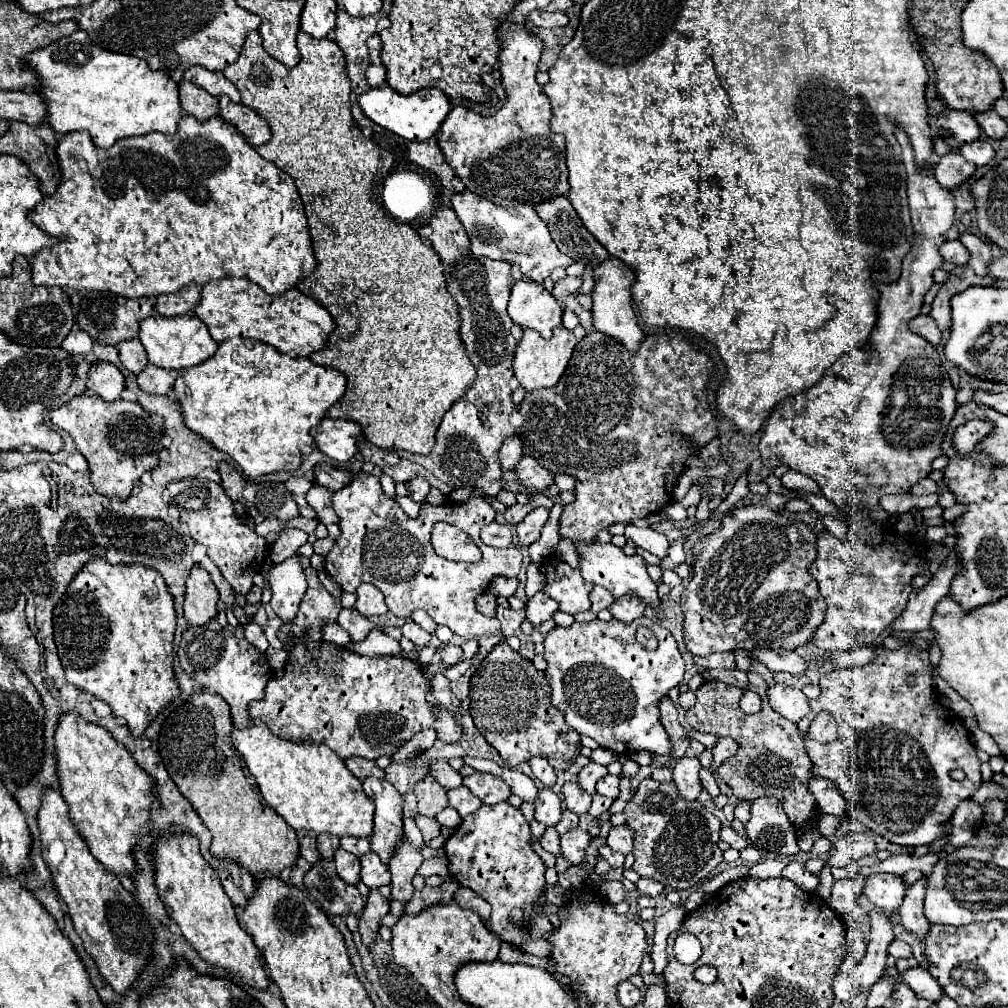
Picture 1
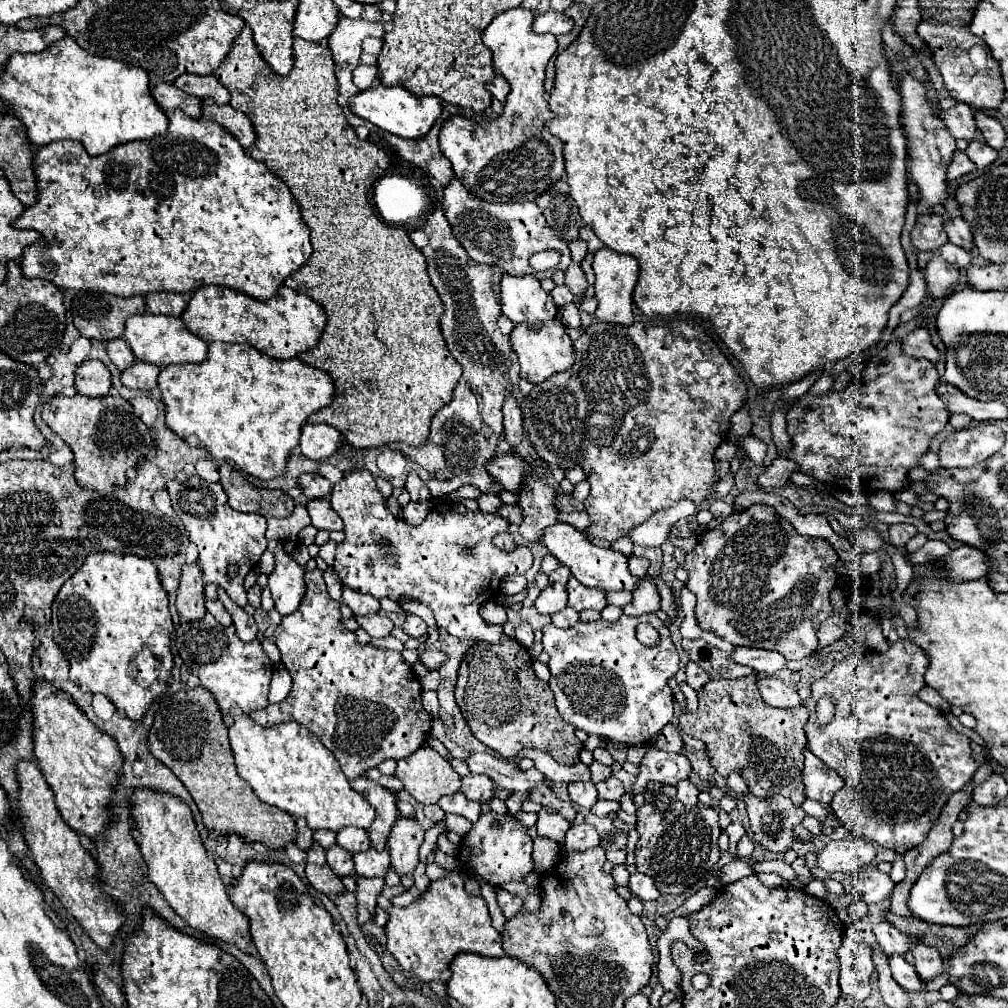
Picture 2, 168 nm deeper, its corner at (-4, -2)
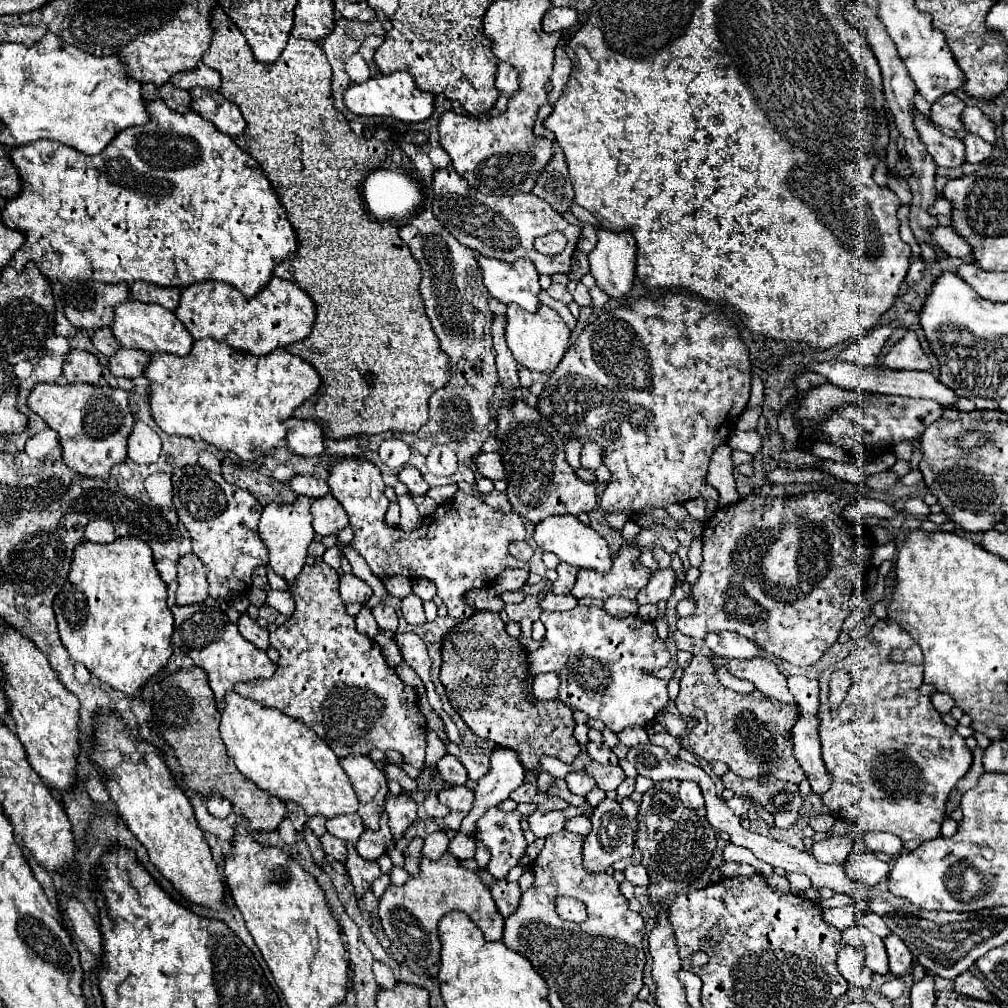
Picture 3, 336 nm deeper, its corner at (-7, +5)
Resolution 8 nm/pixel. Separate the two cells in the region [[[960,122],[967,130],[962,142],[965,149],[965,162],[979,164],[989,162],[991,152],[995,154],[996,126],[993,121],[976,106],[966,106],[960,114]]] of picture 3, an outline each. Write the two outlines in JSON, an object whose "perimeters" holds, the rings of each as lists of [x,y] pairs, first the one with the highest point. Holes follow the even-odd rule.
{"perimeters":[[[[966,106],[960,114],[960,122],[968,133],[977,134],[983,141],[994,145],[996,126],[993,121],[976,106]]],[[[967,133],[962,142],[965,149],[965,162],[969,164],[989,162],[991,152],[995,154],[994,145],[983,141],[977,134]]]]}

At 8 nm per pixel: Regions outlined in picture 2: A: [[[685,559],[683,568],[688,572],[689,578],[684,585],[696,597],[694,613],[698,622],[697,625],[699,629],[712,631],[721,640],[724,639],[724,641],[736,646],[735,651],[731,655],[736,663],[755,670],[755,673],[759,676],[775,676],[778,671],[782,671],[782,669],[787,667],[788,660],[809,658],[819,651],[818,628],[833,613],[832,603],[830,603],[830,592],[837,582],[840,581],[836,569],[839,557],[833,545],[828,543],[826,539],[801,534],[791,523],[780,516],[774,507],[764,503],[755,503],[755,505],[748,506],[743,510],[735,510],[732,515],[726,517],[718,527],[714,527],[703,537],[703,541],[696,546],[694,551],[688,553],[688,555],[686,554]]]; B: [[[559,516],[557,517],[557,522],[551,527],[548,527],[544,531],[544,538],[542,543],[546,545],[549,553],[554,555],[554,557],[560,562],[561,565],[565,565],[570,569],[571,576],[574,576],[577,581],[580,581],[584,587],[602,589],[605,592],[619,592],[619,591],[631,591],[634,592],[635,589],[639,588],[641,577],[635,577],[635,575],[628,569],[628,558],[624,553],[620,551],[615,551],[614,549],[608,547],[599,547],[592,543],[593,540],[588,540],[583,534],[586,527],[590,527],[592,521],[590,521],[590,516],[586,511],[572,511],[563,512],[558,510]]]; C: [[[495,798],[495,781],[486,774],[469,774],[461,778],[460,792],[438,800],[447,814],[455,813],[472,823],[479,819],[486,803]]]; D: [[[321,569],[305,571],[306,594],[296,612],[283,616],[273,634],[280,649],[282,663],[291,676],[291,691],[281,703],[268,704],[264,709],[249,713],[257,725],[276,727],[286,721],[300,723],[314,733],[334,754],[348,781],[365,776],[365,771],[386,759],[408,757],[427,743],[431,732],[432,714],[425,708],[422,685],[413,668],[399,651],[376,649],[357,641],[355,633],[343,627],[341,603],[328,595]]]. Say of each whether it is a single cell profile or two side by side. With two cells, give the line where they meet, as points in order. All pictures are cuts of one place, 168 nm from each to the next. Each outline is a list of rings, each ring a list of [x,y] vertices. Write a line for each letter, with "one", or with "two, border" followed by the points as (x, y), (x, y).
A: two, border (736, 646), (774, 649), (787, 660)
B: two, border (557, 522), (567, 522), (582, 533)
C: two, border (460, 792), (472, 800), (484, 805)
D: one

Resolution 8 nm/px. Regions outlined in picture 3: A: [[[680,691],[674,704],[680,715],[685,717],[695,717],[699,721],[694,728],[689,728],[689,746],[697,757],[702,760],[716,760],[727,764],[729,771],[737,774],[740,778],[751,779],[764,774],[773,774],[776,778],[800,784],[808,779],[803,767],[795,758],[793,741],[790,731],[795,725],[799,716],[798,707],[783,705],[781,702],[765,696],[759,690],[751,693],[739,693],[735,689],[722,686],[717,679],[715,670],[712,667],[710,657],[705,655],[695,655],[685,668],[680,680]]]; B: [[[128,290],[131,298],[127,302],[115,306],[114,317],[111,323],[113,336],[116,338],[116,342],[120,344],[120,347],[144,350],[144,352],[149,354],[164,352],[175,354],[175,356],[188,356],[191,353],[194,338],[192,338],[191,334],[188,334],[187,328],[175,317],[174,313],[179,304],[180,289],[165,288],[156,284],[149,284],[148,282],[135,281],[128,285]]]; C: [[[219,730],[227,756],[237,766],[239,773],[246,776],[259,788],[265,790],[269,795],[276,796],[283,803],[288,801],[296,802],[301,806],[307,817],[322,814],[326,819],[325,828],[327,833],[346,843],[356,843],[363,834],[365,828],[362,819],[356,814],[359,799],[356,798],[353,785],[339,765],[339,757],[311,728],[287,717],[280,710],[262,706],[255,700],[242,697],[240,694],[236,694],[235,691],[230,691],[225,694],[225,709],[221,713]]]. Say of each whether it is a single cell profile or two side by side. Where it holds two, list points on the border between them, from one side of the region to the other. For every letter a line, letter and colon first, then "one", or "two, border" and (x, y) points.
A: one
B: two, border (131, 298), (159, 304), (173, 312)
C: two, border (355, 813), (339, 813), (326, 819)

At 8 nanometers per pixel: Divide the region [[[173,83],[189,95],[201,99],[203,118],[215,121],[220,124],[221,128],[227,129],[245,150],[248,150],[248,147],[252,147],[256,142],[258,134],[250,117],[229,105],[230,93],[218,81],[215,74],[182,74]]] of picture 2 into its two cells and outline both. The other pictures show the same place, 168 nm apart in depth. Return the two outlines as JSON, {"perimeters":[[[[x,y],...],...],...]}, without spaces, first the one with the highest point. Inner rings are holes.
{"perimeters":[[[[182,74],[173,81],[176,87],[199,99],[212,98],[218,105],[228,105],[231,100],[228,89],[218,81],[215,74]]],[[[212,98],[202,99],[202,105],[203,118],[215,121],[220,124],[221,128],[227,129],[245,150],[256,142],[258,134],[246,113],[232,108],[229,104],[218,105]]]]}

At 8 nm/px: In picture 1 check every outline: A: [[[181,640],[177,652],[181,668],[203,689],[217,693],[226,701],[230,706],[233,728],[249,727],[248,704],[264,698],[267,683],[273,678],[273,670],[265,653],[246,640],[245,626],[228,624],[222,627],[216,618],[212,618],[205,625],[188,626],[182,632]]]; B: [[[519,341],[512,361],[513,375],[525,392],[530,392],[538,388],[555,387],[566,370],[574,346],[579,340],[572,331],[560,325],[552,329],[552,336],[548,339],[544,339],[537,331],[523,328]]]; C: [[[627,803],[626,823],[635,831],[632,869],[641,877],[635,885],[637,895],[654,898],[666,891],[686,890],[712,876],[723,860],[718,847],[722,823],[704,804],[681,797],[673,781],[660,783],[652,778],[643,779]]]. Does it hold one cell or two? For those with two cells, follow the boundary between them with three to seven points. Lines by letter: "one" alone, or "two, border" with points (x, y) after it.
A: one
B: one
C: two, border (641, 878), (654, 878), (666, 890)

